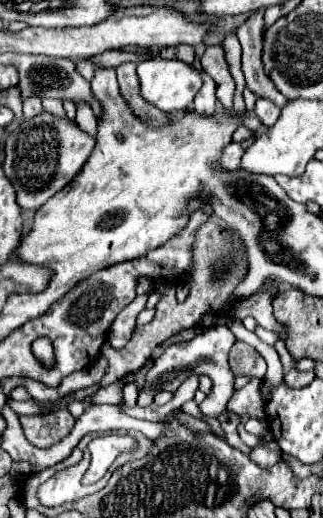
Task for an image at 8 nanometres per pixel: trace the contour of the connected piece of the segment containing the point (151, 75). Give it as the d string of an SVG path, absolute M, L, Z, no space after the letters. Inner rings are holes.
M153 57L153 59L145 59L137 65L137 75L141 81L141 95L153 103L155 107L159 107L161 111L183 111L193 103L193 97L197 95L197 91L203 85L201 73L193 67L187 65L179 59L161 59L161 57Z

